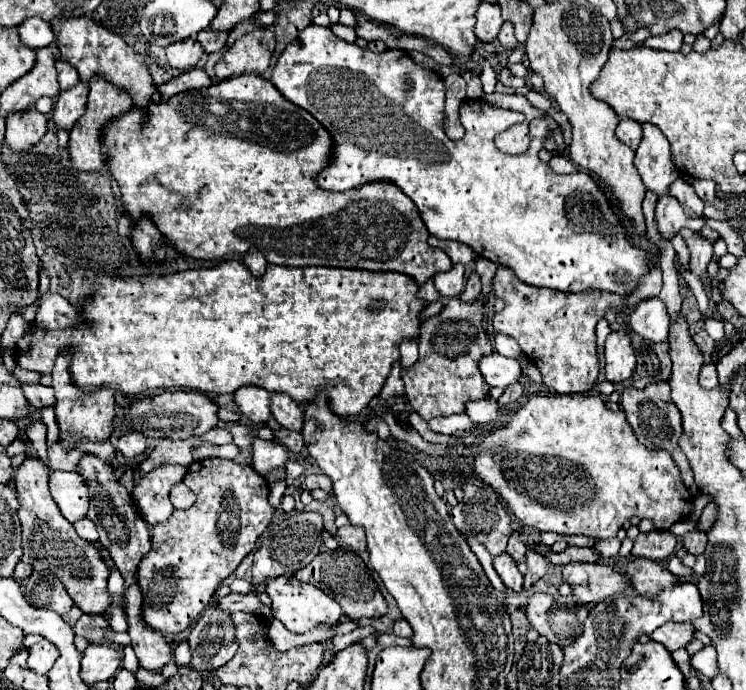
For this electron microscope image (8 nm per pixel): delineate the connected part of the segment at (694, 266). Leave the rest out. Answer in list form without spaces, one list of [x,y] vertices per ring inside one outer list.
[[[683,228],[679,234],[685,238],[685,244],[687,244],[689,252],[691,252],[691,260],[689,260],[691,274],[705,280],[707,278],[707,264],[713,258],[713,244],[703,240],[697,232],[693,232],[689,228]]]

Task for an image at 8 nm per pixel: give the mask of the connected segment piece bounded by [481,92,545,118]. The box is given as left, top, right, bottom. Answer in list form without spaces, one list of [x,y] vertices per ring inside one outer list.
[[[493,92],[493,94],[485,94],[481,98],[485,104],[493,104],[493,106],[499,106],[499,108],[507,108],[507,110],[515,110],[515,112],[523,112],[527,118],[537,118],[537,116],[545,116],[543,110],[537,110],[533,108],[525,96],[519,96],[519,94],[499,94],[499,92]]]

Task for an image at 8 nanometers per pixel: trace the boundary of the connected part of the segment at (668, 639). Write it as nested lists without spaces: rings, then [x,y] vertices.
[[[663,624],[653,632],[653,640],[663,644],[669,652],[677,648],[685,648],[689,642],[695,640],[695,626],[689,624]]]

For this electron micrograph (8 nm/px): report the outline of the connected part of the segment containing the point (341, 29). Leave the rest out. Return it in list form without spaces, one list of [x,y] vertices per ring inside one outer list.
[[[334,23],[330,28],[336,36],[345,40],[346,42],[353,44],[357,39],[357,35],[353,27],[345,26],[340,23]]]

